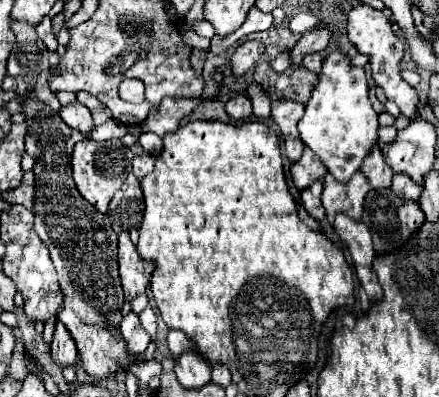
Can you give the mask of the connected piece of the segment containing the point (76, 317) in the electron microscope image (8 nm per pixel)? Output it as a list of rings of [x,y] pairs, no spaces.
[[[31,92],[19,94],[23,116],[27,124],[25,150],[35,158],[35,232],[51,252],[51,260],[59,274],[59,284],[65,294],[63,310],[57,318],[71,332],[79,360],[89,376],[111,376],[125,364],[134,364],[153,359],[156,345],[150,342],[139,358],[127,354],[127,344],[119,332],[121,304],[125,302],[123,288],[117,270],[117,234],[107,222],[107,216],[95,210],[75,188],[71,176],[71,152],[73,146],[85,138],[85,134],[69,128],[59,112],[49,104],[37,100]]]

